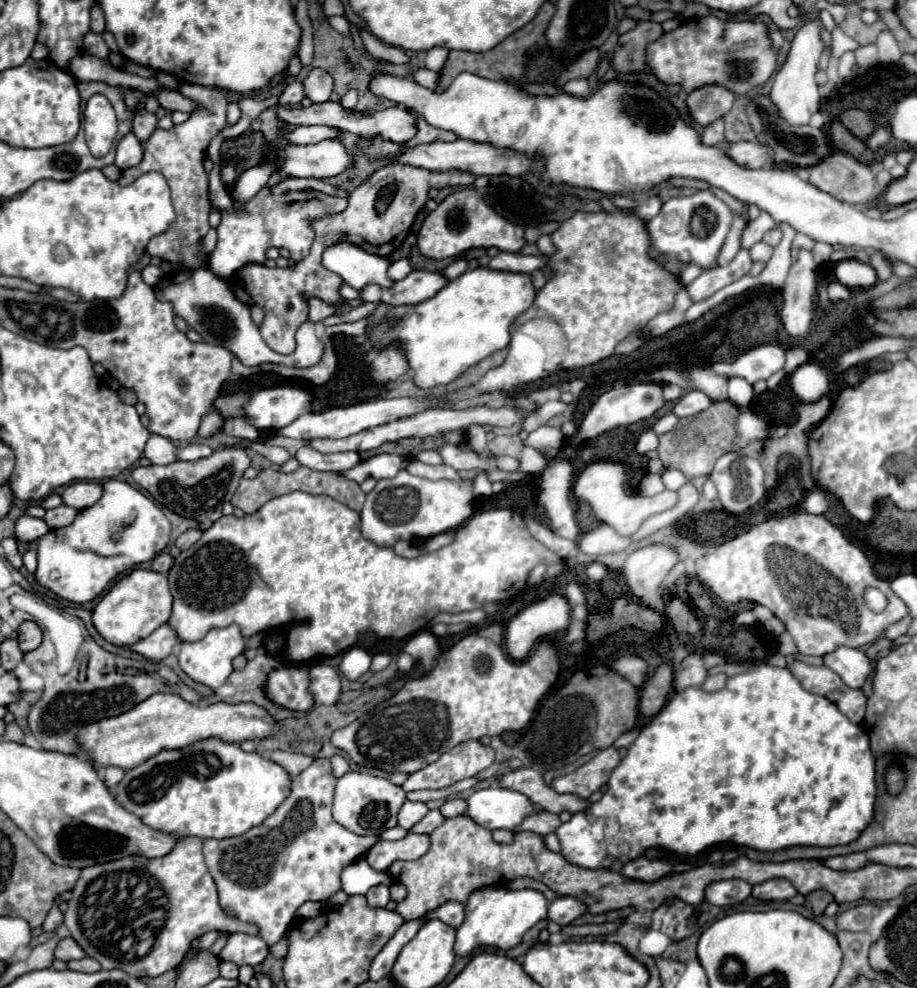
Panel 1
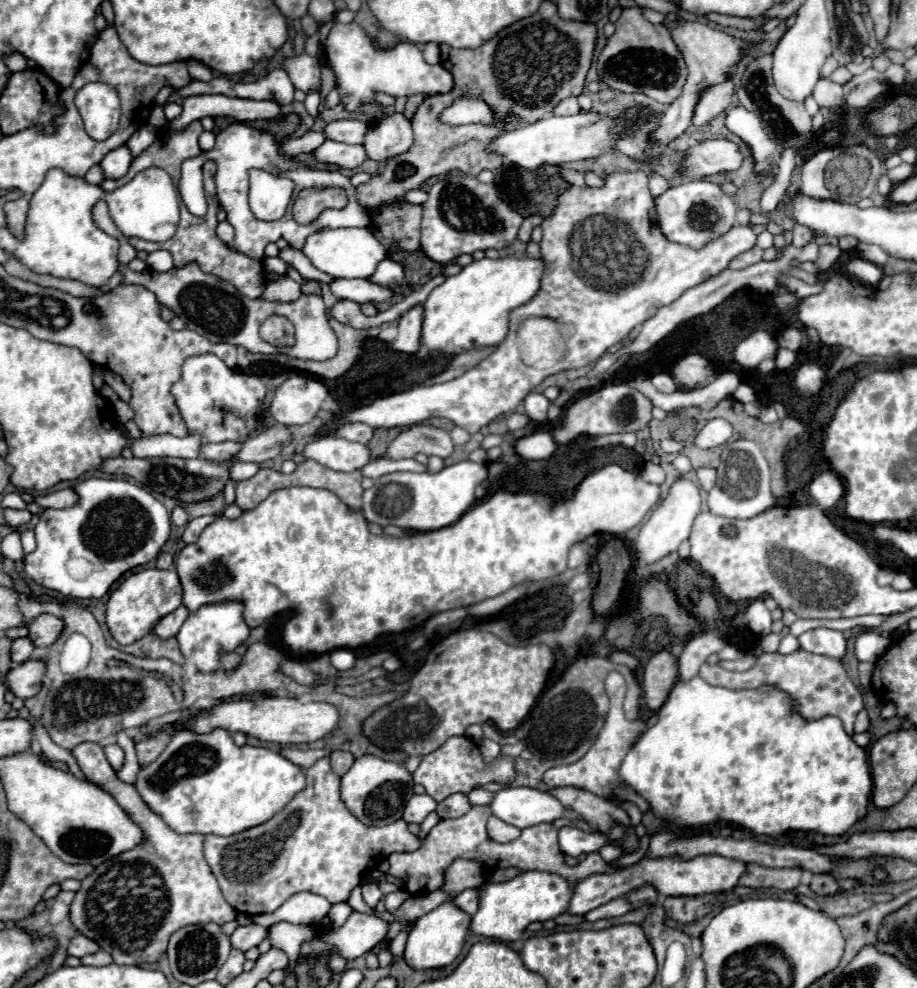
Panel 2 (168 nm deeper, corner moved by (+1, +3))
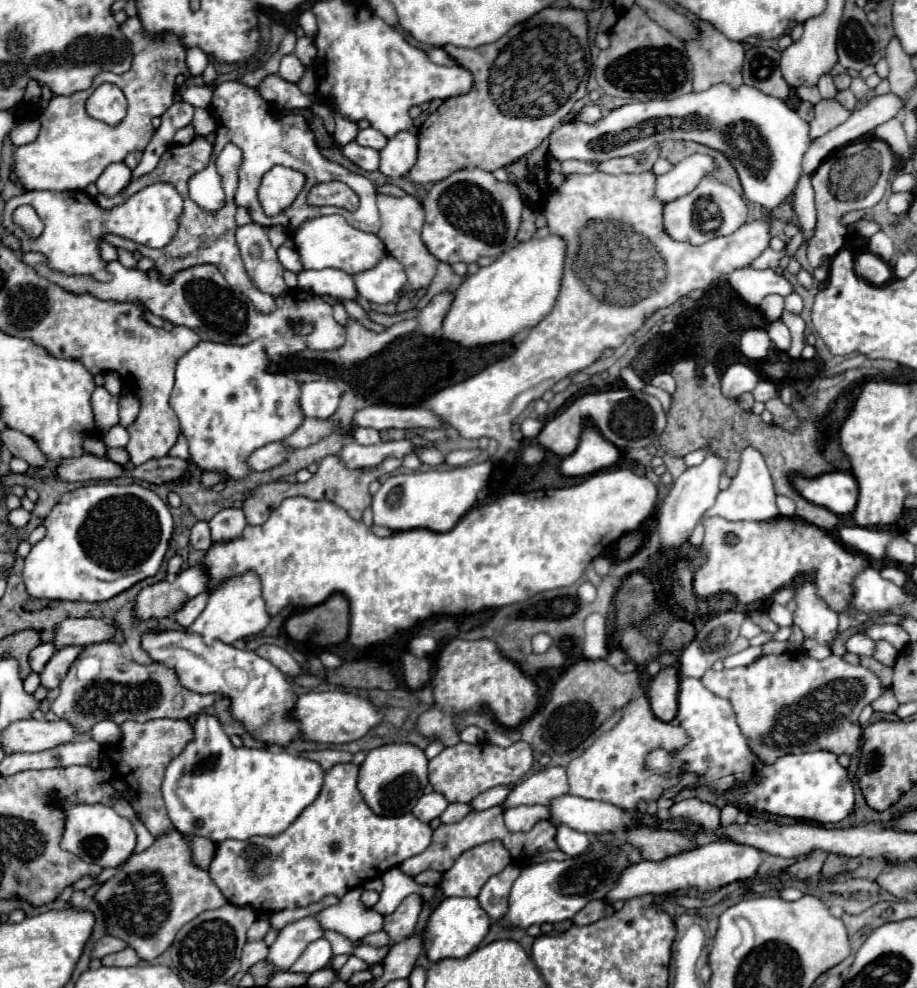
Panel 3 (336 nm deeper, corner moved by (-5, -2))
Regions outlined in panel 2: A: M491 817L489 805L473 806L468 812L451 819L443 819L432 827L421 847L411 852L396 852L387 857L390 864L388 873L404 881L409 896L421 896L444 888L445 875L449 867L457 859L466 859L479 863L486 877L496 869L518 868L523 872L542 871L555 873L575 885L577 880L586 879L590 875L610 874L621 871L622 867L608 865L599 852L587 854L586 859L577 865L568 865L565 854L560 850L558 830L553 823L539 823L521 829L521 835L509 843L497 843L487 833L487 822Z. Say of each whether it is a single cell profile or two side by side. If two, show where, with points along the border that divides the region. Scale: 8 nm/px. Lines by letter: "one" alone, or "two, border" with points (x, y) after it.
A: one

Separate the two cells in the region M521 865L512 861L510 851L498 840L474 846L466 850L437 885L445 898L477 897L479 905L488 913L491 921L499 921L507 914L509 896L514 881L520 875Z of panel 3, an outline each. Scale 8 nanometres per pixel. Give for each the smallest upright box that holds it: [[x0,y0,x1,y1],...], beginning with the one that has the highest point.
[[437,840,513,898],[477,863,521,922]]

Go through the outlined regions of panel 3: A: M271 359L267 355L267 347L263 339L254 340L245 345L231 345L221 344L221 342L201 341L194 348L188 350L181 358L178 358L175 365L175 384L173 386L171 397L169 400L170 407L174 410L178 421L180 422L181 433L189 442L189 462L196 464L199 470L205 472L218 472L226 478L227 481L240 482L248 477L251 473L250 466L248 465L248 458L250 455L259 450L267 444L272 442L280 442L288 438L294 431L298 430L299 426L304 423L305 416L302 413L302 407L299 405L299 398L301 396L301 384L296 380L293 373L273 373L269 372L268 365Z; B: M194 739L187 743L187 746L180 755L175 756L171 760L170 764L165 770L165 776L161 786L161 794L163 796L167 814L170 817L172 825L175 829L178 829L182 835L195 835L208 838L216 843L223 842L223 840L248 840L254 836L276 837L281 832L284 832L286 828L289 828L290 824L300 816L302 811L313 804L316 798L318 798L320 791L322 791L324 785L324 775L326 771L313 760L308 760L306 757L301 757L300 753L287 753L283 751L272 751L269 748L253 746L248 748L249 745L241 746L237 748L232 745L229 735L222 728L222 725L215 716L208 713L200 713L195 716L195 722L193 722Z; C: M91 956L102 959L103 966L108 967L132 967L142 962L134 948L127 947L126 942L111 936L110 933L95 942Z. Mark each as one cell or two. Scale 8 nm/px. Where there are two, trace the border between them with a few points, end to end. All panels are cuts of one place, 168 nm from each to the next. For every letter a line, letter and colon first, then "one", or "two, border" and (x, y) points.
A: one
B: one
C: two, border (127, 947), (108, 953), (100, 958)

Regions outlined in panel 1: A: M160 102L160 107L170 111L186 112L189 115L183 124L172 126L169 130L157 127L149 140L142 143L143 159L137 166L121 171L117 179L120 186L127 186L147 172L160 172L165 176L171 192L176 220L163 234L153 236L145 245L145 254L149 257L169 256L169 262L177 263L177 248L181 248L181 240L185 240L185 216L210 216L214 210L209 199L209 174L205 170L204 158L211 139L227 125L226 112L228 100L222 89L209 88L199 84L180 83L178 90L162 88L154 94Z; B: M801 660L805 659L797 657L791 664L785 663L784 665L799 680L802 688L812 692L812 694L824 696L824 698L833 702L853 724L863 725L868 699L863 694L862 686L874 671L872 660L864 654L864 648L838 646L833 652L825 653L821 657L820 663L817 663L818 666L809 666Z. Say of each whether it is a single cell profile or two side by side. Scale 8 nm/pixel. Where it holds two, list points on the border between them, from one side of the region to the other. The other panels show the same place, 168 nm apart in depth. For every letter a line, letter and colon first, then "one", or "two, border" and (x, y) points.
A: two, border (177, 90), (185, 96), (194, 99), (201, 106), (189, 115)
B: two, border (820, 663), (832, 669), (851, 687), (861, 689)

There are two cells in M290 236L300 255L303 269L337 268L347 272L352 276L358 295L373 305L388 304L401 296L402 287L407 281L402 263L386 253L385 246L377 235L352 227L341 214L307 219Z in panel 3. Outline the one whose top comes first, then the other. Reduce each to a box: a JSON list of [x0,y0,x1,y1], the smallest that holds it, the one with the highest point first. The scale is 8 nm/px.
[[290,214,386,275],[351,253,407,305]]

